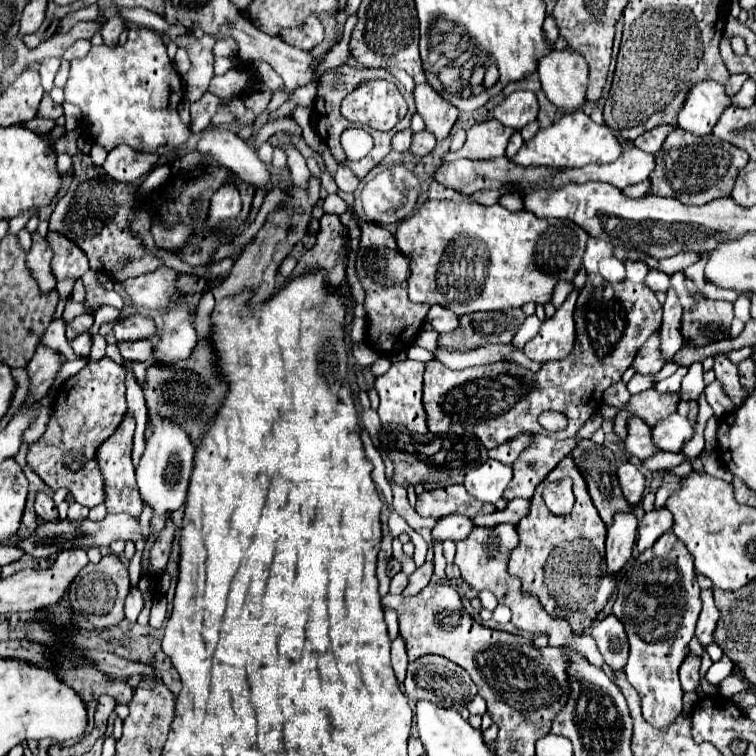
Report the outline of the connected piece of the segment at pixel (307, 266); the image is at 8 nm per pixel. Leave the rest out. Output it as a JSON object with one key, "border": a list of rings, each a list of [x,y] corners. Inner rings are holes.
{"border":[[[324,214],[320,218],[320,232],[318,232],[318,242],[312,250],[308,250],[294,272],[284,280],[280,288],[290,284],[294,278],[306,274],[306,272],[318,272],[324,270],[326,274],[326,284],[336,288],[344,280],[344,234],[346,230],[340,224],[340,218],[336,214]],[[342,244],[342,252],[340,252]]]}

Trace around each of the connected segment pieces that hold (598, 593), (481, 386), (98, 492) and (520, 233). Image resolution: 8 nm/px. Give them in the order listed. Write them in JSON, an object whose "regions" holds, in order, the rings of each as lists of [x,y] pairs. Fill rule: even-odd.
{"regions":[[[[566,456],[558,464],[558,468],[554,468],[546,479],[538,484],[532,498],[530,512],[518,522],[516,530],[518,530],[520,542],[510,552],[508,574],[518,576],[522,580],[522,594],[538,598],[542,608],[550,616],[566,620],[576,634],[582,634],[586,628],[590,628],[596,622],[596,616],[612,598],[618,576],[614,576],[614,580],[610,580],[610,576],[604,576],[606,524],[598,516],[590,500],[590,494],[586,490],[586,482],[570,456]],[[558,478],[572,478],[574,482],[576,504],[568,516],[552,514],[546,508],[542,498],[546,484]]],[[[628,260],[628,280],[614,284],[604,290],[600,288],[598,294],[590,292],[580,292],[578,302],[576,302],[576,348],[572,354],[564,360],[556,362],[546,362],[538,372],[526,370],[524,366],[508,360],[500,360],[494,364],[486,366],[472,366],[464,370],[450,370],[438,360],[426,362],[426,372],[424,372],[424,408],[428,414],[428,428],[432,434],[440,432],[472,432],[488,450],[500,446],[506,440],[512,440],[518,432],[538,432],[544,436],[550,436],[558,440],[558,436],[570,436],[574,438],[578,430],[590,420],[592,414],[598,412],[602,406],[602,394],[606,388],[612,384],[620,382],[622,374],[626,368],[630,368],[630,362],[634,360],[636,350],[630,354],[630,348],[642,346],[646,342],[646,330],[660,330],[662,324],[662,306],[656,300],[654,292],[650,292],[644,284],[644,276],[648,272],[648,266],[644,260]],[[544,410],[558,410],[568,416],[568,428],[562,432],[548,432],[538,424],[538,416]]],[[[104,356],[98,362],[88,362],[76,376],[68,378],[56,394],[54,410],[50,414],[48,428],[44,436],[30,446],[28,466],[44,480],[54,492],[66,486],[78,504],[94,508],[106,500],[106,488],[102,474],[96,464],[94,452],[106,436],[114,434],[114,428],[126,416],[126,388],[124,388],[124,368]],[[70,466],[80,466],[72,470]]],[[[428,200],[418,212],[398,224],[398,248],[410,256],[408,294],[412,302],[440,304],[454,314],[522,308],[528,302],[548,304],[558,280],[572,280],[582,264],[588,234],[570,220],[536,218],[532,212],[510,212],[500,204],[482,206],[460,200]]]]}

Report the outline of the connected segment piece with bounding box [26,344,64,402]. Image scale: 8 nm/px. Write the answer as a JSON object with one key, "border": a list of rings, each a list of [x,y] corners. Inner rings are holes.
{"border":[[[44,344],[38,346],[34,358],[26,366],[26,370],[30,374],[30,392],[28,392],[30,402],[40,400],[40,396],[48,394],[48,390],[54,384],[56,374],[60,372],[62,362],[64,362],[62,354],[58,354],[52,348],[46,348]]]}

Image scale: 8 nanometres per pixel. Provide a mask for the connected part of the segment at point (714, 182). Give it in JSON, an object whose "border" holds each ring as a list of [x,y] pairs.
{"border":[[[676,128],[656,152],[656,168],[650,176],[658,196],[678,196],[684,204],[706,204],[714,198],[730,196],[738,172],[748,164],[748,154],[716,136],[694,136]]]}

